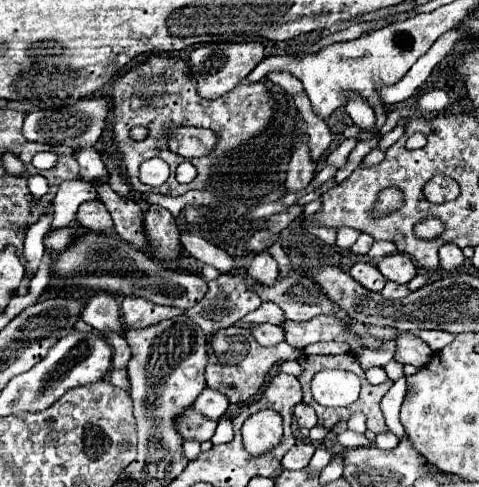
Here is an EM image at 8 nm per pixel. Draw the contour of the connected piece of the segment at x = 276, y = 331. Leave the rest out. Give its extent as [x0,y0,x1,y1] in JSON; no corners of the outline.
[251,324,285,346]

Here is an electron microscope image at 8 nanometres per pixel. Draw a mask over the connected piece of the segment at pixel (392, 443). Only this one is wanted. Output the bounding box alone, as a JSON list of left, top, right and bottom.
[375,432,399,450]

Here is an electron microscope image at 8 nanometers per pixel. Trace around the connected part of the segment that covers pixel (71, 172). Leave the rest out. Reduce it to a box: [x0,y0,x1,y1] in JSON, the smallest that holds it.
[45,148,79,188]

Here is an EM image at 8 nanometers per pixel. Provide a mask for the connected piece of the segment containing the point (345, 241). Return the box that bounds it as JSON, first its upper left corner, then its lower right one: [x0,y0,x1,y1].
[336,227,360,250]

